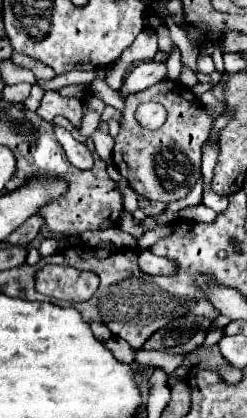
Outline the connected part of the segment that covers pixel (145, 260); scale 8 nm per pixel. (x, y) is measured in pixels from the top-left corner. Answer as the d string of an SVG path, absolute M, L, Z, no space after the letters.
M142 252L138 256L138 268L148 274L148 276L158 276L158 274L174 274L174 264L168 258L154 256L152 252Z

